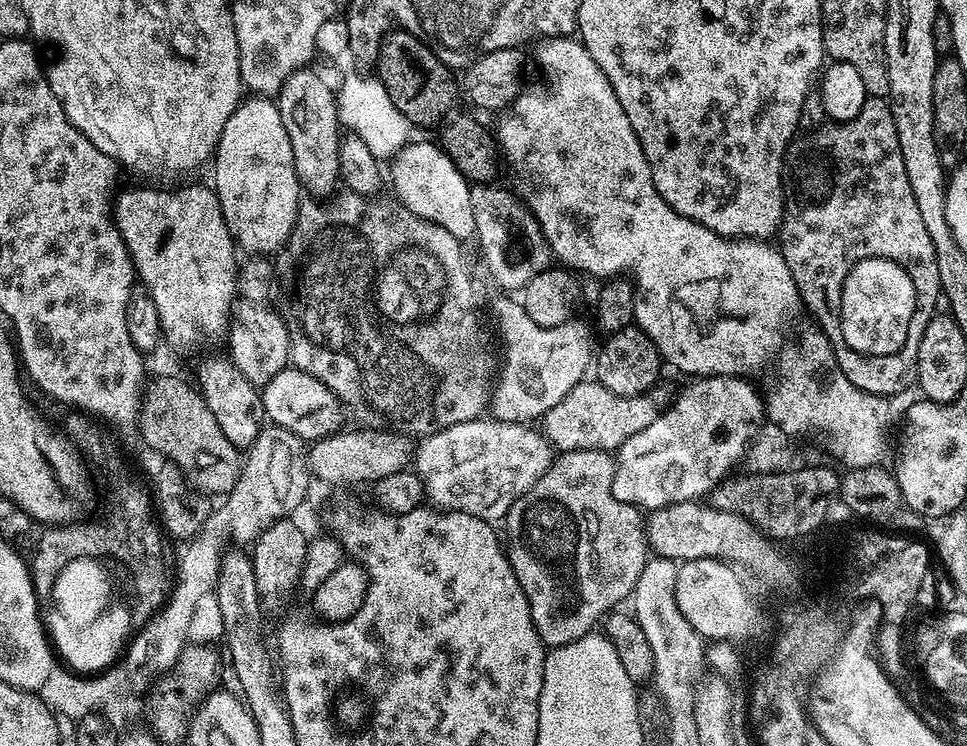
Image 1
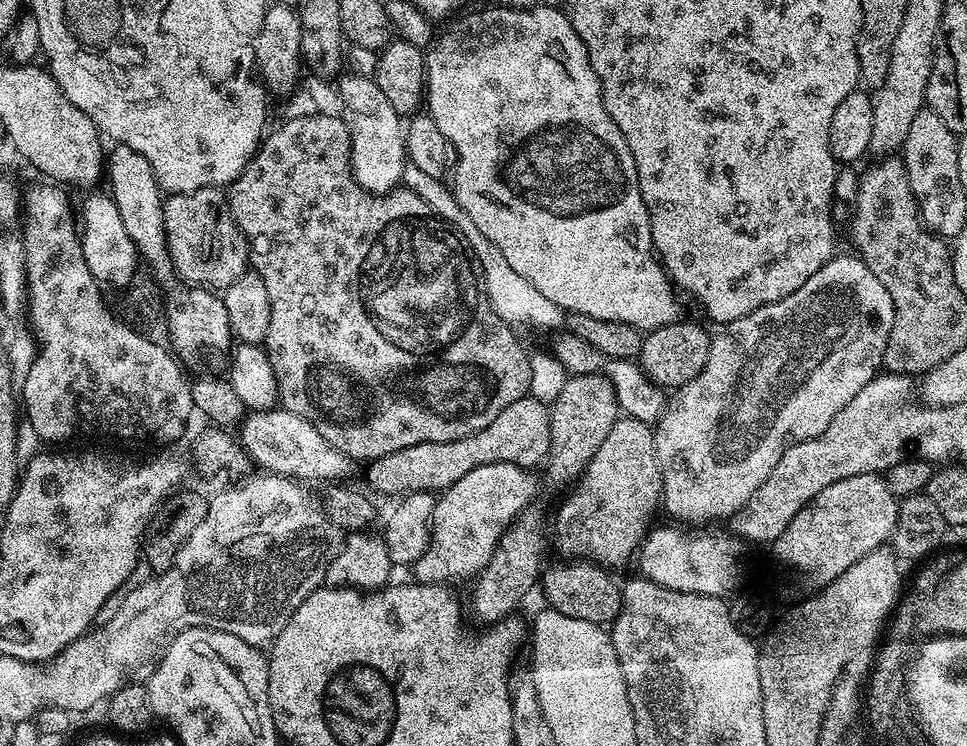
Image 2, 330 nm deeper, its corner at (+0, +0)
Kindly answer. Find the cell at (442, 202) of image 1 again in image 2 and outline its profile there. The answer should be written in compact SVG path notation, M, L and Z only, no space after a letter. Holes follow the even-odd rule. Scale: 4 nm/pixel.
M561 330L552 336L550 355L566 369L568 376L585 376L588 373L599 372L614 386L616 400L620 404L620 411L630 418L638 418L638 422L655 425L660 419L660 413L666 407L665 389L659 388L646 375L635 359L619 360L610 358L606 354L598 354L594 346L589 346L583 338L578 338L572 332Z

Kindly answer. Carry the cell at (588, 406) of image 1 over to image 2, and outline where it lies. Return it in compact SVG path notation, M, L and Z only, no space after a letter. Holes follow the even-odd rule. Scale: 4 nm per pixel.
M526 395L518 402L510 402L490 426L450 442L422 442L418 446L406 446L394 454L380 456L371 461L368 468L368 484L384 496L399 497L410 492L432 492L449 488L462 474L478 466L490 466L498 462L517 464L525 470L543 465L550 450L550 408L537 396Z

